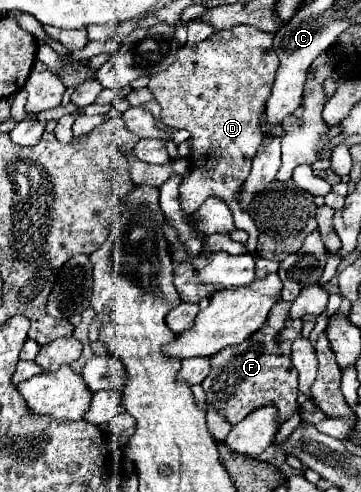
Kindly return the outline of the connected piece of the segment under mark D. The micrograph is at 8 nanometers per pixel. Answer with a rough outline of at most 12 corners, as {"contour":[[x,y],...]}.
{"contour":[[252,26],[184,46],[150,76],[162,120],[192,134],[180,204],[236,200],[264,140],[278,56]]}

